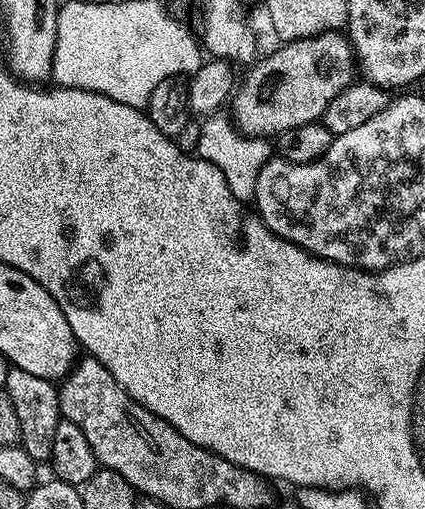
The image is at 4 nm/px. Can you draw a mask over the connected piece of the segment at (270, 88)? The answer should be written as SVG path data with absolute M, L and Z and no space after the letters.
M343 32L314 35L279 47L281 49L274 50L269 57L260 57L252 65L257 64L249 71L248 78L239 82L231 98L235 128L246 137L272 139L282 131L302 127L302 123L320 121L333 98L347 85L353 84L352 42Z

